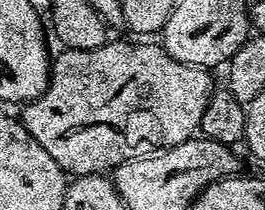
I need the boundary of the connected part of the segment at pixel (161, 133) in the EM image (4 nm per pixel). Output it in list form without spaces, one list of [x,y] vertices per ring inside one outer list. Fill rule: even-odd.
[[[108,41],[96,49],[88,49],[87,51],[84,49],[59,50],[59,55],[55,54],[50,64],[50,81],[47,83],[44,93],[21,108],[20,118],[22,124],[28,129],[28,133],[32,133],[32,137],[36,137],[36,141],[40,141],[40,145],[44,145],[44,150],[56,160],[56,165],[60,165],[67,176],[100,175],[113,172],[114,168],[119,167],[124,161],[139,159],[141,155],[153,155],[156,151],[175,147],[184,141],[195,138],[196,132],[201,128],[204,109],[208,109],[208,101],[216,87],[213,77],[210,76],[213,74],[205,67],[197,67],[191,63],[176,61],[157,42],[134,42],[138,43],[114,43],[114,41]]]

